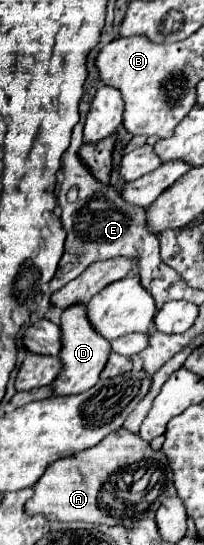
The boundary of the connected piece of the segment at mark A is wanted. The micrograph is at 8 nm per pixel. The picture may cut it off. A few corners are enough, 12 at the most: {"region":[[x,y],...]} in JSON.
{"region":[[119,428],[51,464],[29,516],[133,526],[163,452]]}

